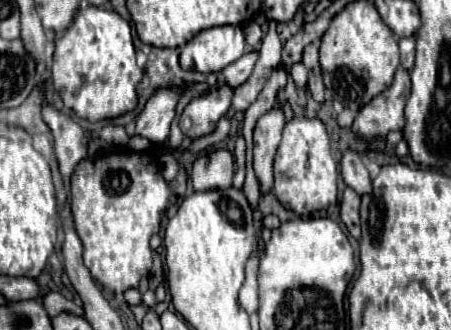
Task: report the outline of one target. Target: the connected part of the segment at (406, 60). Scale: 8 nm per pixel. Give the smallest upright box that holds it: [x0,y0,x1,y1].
[399,38,415,70]

